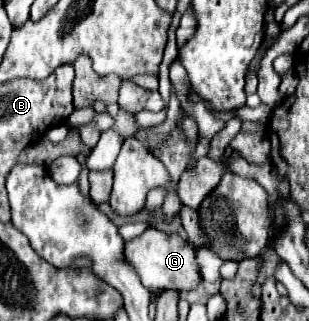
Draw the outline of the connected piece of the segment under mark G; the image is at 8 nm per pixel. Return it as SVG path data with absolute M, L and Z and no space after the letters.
M149 227L141 237L125 243L125 261L137 271L137 275L147 291L155 291L155 289L189 291L189 289L193 289L201 281L195 253L197 253L197 249L191 243L183 241L179 235L175 235L175 233L169 235L169 233L163 233L153 227Z

